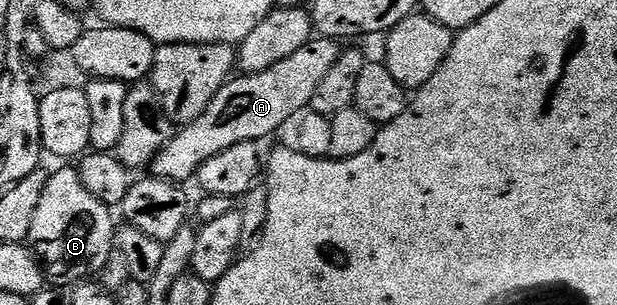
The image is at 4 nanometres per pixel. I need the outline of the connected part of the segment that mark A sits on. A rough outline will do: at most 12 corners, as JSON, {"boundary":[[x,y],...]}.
{"boundary":[[314,36],[226,82],[155,156],[152,177],[260,143],[309,110],[342,43]]}

